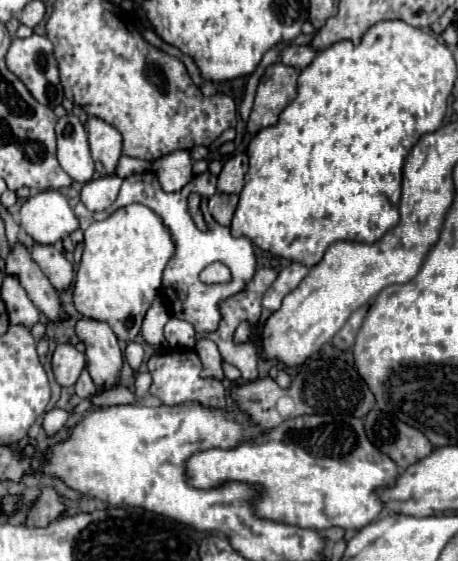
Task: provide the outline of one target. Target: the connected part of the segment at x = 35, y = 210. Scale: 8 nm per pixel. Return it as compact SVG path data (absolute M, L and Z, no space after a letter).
M44 190L30 196L20 208L22 230L38 244L56 244L68 238L78 226L66 196L58 190Z

